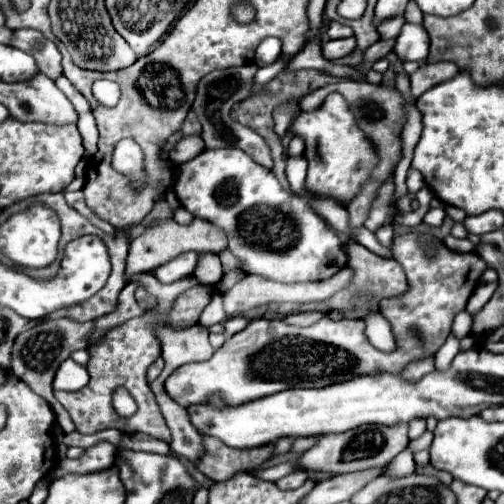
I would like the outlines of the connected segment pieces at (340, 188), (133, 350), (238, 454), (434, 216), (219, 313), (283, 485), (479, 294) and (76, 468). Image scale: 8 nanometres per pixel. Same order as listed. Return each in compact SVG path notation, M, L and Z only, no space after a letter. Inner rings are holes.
M330 93L324 103L312 111L302 111L290 125L292 135L304 139L304 157L308 161L308 177L304 189L316 197L328 197L342 207L348 207L350 201L362 191L372 169L378 163L370 139L356 123L350 105L340 93Z
M146 313L142 319L132 319L130 323L108 331L106 337L102 337L102 341L92 347L90 361L88 361L90 383L86 387L82 387L80 391L55 391L56 399L68 411L72 421L76 423L76 431L98 433L98 431L114 427L124 433L140 431L140 433L152 435L156 439L170 441L170 429L158 409L158 403L148 387L148 381L146 381L148 367L162 353L160 341L154 335L154 323L156 323L156 315ZM116 387L126 387L138 403L138 411L128 419L116 415L114 407L112 407L112 393Z
M204 437L204 445L206 455L198 463L198 469L212 481L226 481L234 477L234 473L250 473L258 469L268 461L274 447L266 445L258 449L232 449L214 437Z
M440 207L440 209L430 209L426 215L424 215L424 223L428 225L434 225L434 227L440 227L442 221L446 217L446 211Z
M215 293L209 304L203 310L199 319L199 324L207 328L223 322L226 317L227 315L223 309L222 297L219 293Z
M294 471L294 473L290 473L290 475L286 475L286 477L282 477L280 481L276 482L276 485L280 489L296 489L300 487L300 483L302 481L306 481L308 479L308 473L304 473L304 471Z
M492 281L492 283L486 283L486 285L478 285L476 291L470 295L470 301L466 305L466 311L470 315L478 313L486 305L486 301L492 297L492 293L496 291L496 287L498 287L498 281Z
M106 441L88 447L78 459L62 459L54 469L54 477L62 477L68 473L94 473L113 465L116 447Z

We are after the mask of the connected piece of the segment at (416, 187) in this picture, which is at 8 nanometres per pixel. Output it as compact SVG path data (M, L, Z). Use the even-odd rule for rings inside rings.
M410 169L410 171L408 171L408 181L406 181L406 183L408 183L408 191L414 193L414 195L416 195L422 187L426 187L422 175L416 173L416 169Z

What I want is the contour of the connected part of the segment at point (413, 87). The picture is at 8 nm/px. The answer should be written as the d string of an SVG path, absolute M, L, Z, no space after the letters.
M440 61L440 63L420 63L420 69L410 75L410 97L416 99L430 87L454 77L458 73L458 65L452 65L452 61Z

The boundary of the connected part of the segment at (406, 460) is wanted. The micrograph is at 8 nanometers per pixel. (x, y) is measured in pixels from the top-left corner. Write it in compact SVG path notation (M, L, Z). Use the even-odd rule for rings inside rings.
M404 449L398 457L394 457L394 461L390 461L386 467L386 475L388 477L404 477L416 471L416 463L414 463L414 455L410 449Z

